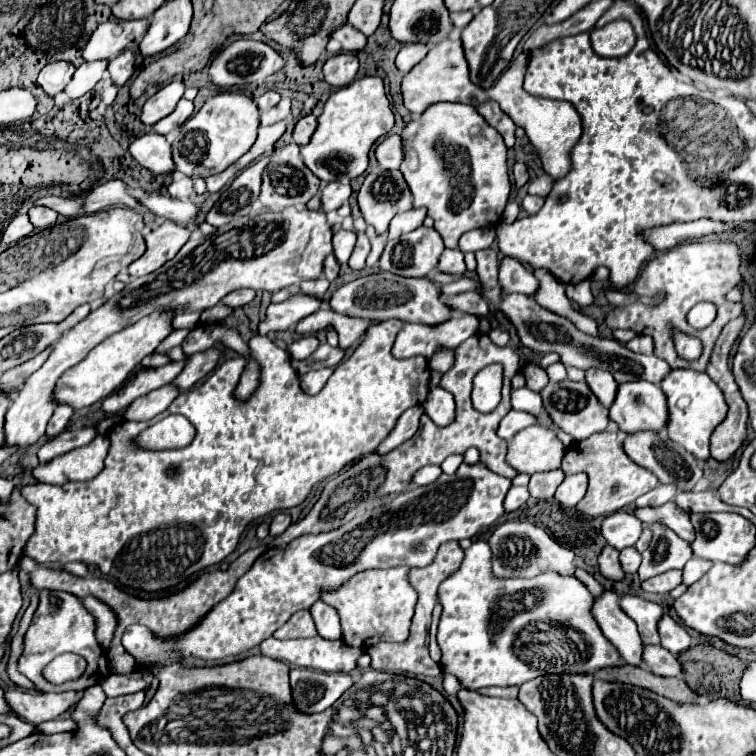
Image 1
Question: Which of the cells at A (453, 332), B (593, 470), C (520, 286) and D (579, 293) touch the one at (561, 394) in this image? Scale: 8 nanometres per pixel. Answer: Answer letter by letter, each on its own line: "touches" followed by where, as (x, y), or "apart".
A: apart
B: touches (590, 435)
C: apart
D: apart

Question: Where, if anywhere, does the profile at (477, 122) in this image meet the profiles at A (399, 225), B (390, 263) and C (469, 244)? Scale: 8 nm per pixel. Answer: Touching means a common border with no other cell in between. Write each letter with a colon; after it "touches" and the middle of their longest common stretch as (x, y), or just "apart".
A: touches (421, 207)
B: touches (440, 236)
C: touches (471, 230)

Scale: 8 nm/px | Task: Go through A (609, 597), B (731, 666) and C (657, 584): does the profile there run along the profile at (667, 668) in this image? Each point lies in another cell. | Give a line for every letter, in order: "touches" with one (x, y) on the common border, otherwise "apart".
A: touches (640, 655)
B: touches (681, 665)
C: apart

